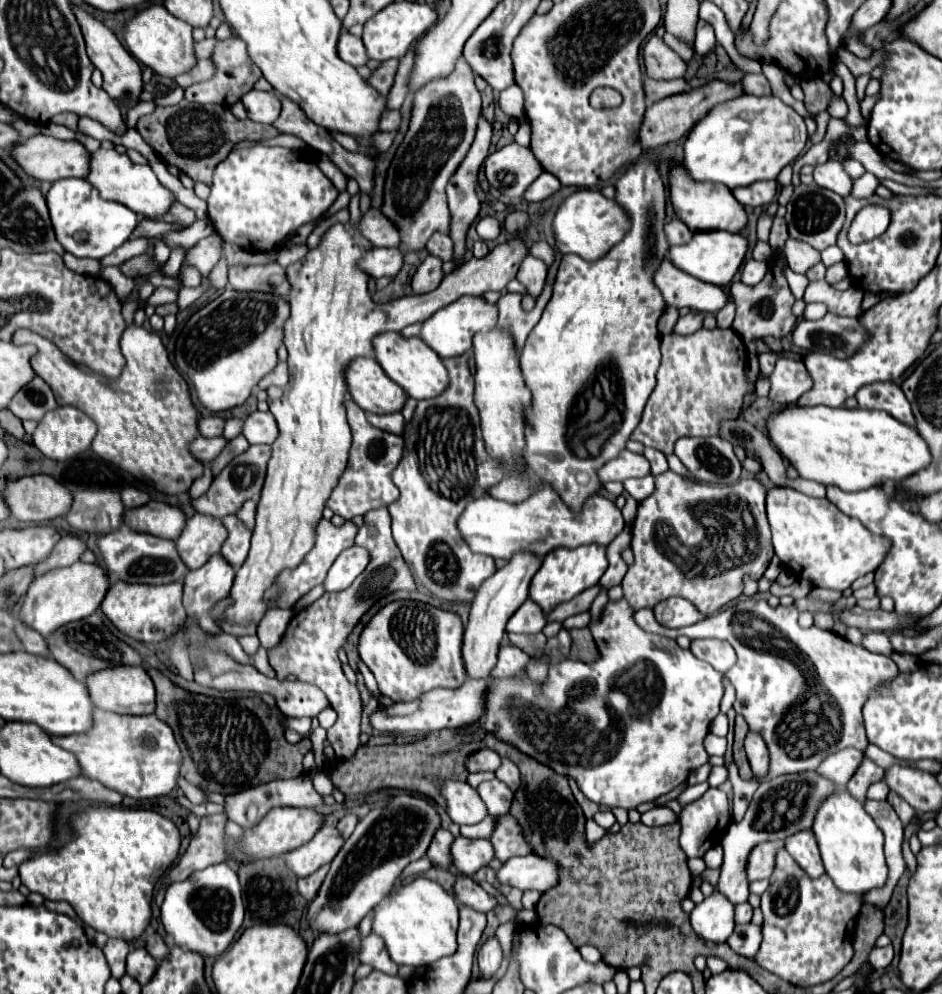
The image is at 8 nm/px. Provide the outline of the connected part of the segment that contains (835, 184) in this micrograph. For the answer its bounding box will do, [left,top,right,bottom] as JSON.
[814,157,854,197]

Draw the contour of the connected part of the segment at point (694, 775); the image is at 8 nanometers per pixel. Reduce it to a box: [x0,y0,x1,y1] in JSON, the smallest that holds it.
[688,765,710,785]

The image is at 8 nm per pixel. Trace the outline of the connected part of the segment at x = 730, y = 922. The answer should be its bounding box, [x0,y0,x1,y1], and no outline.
[690,893,734,943]

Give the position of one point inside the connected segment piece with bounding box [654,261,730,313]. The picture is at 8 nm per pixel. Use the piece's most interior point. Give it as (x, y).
(680, 290)

